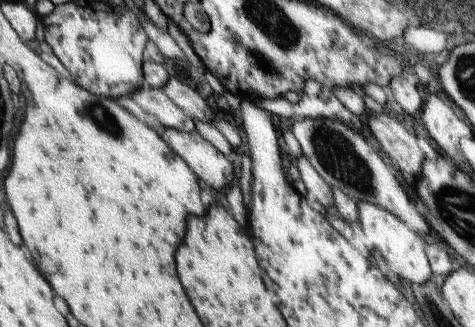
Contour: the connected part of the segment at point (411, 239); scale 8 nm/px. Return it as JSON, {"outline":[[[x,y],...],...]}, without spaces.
{"outline":[[[357,202],[358,220],[360,227],[370,243],[372,253],[380,253],[386,259],[389,268],[402,279],[411,283],[426,284],[430,280],[430,266],[428,265],[427,251],[424,251],[424,241],[410,231],[399,217],[390,213],[387,209],[370,202]]]}

